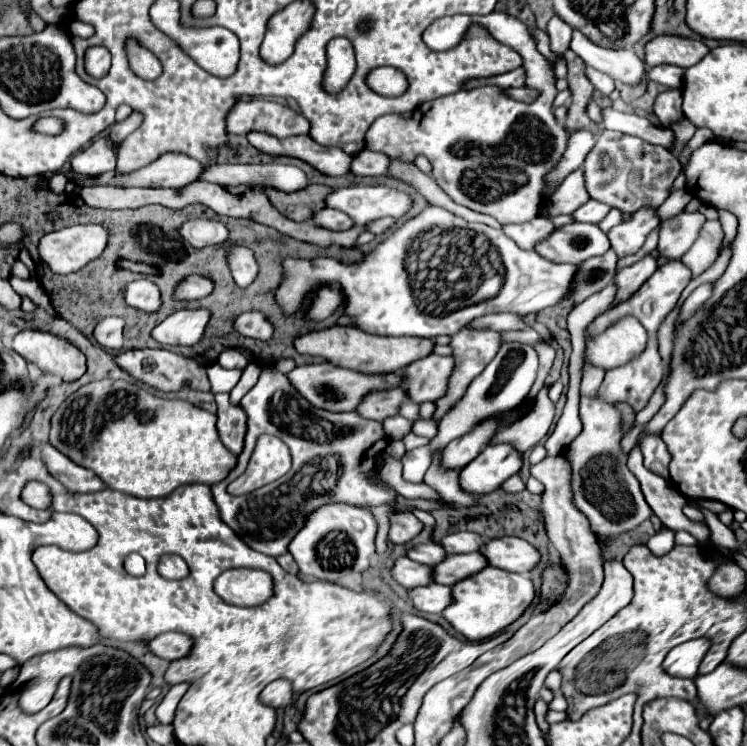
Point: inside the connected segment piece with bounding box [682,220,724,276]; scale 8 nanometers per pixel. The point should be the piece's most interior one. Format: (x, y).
(703, 252)

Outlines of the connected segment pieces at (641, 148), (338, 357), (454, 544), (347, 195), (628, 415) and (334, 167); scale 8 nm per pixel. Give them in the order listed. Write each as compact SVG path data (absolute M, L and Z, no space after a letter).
M604 130L584 162L586 190L590 198L602 200L622 212L634 212L642 206L658 208L670 194L670 186L680 172L680 162L666 148L648 144L636 136Z
M332 326L320 332L308 332L294 340L294 348L298 354L318 356L326 362L332 362L338 368L348 368L362 374L392 374L406 368L410 362L420 360L432 352L432 340L426 338L388 338L388 336L372 336L362 334L352 326Z
M456 532L448 534L440 540L440 546L446 550L446 554L464 554L464 552L476 552L480 550L484 540L478 534L472 532Z
M348 186L332 190L324 204L326 208L348 214L354 226L364 226L384 216L400 218L412 202L404 192L388 186Z
M618 402L616 408L618 408L618 412L622 414L622 432L624 432L624 436L626 436L626 434L630 432L630 428L634 426L636 412L634 412L634 408L632 408L630 404L626 404L626 402Z
M252 130L252 132L248 132L248 142L252 146L256 146L258 150L262 150L264 154L300 158L300 160L308 162L310 166L314 166L316 170L320 170L322 174L332 177L348 173L353 158L340 148L328 148L328 146L316 144L310 136L276 138L268 132Z

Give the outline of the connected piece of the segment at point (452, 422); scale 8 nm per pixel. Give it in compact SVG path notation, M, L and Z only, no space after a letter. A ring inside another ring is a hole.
M502 344L498 354L494 356L494 360L488 364L486 372L482 372L478 376L478 380L474 380L474 384L470 384L470 388L466 390L462 400L438 422L438 434L426 446L414 448L414 450L404 454L404 458L402 458L404 480L416 482L416 484L422 482L426 470L432 464L432 454L436 450L446 446L450 440L468 434L474 428L474 424L480 422L482 418L486 418L494 412L502 412L502 410L510 410L510 408L520 406L524 402L530 386L536 380L536 370L538 370L538 356L536 356L532 346L528 346L528 344Z

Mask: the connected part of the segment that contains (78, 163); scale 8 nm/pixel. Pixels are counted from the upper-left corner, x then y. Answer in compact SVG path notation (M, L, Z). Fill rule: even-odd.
M110 136L96 138L88 148L80 150L72 158L72 170L78 174L104 174L114 170L116 166L116 146L112 144Z

